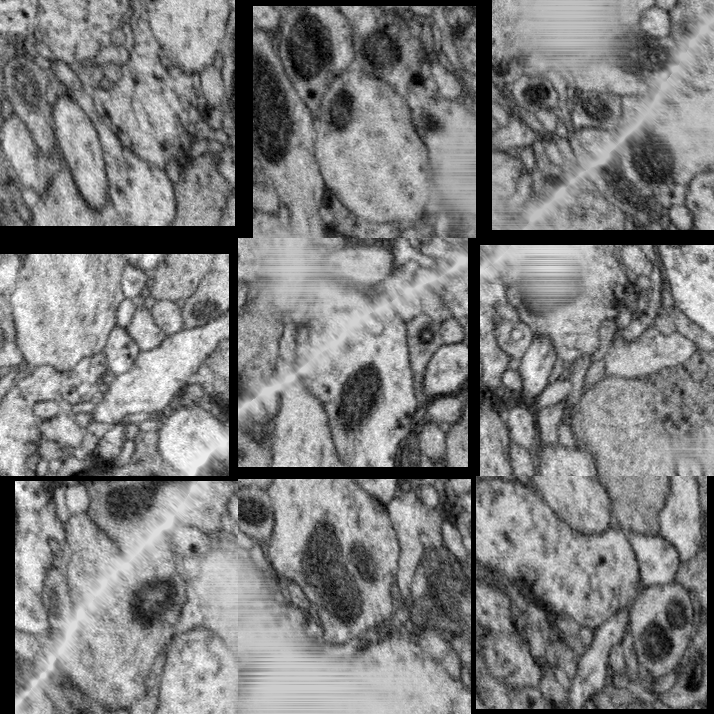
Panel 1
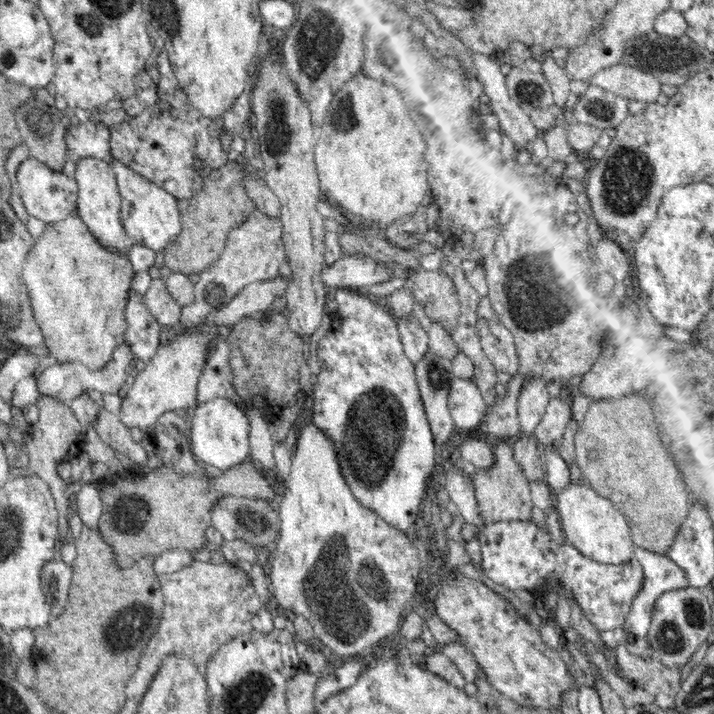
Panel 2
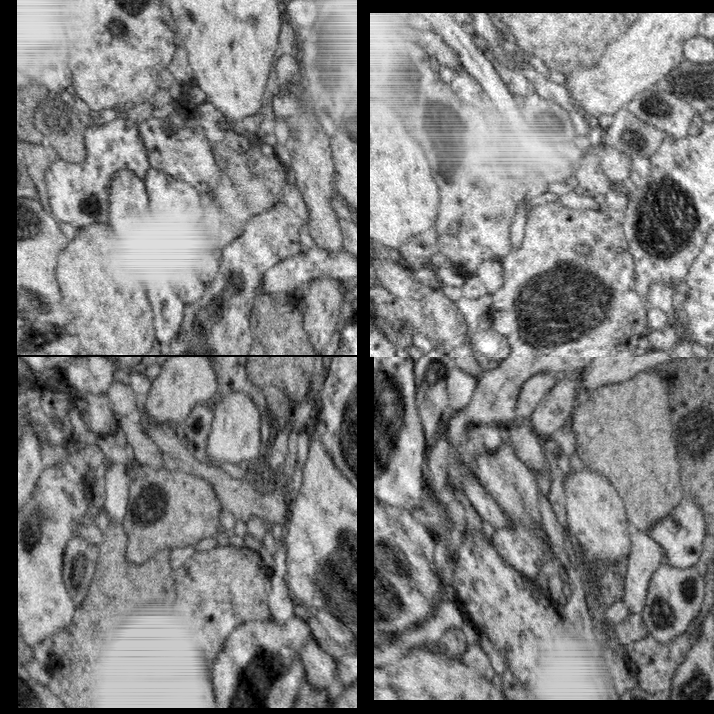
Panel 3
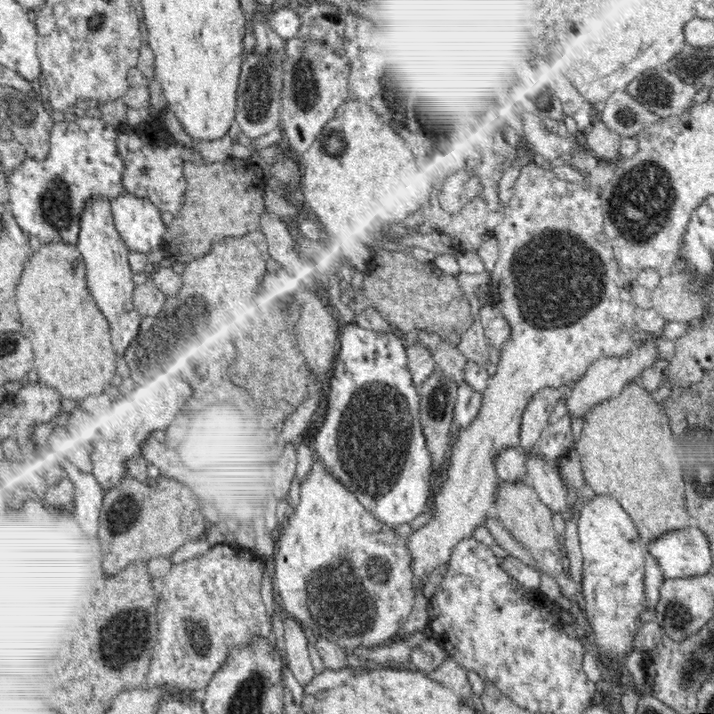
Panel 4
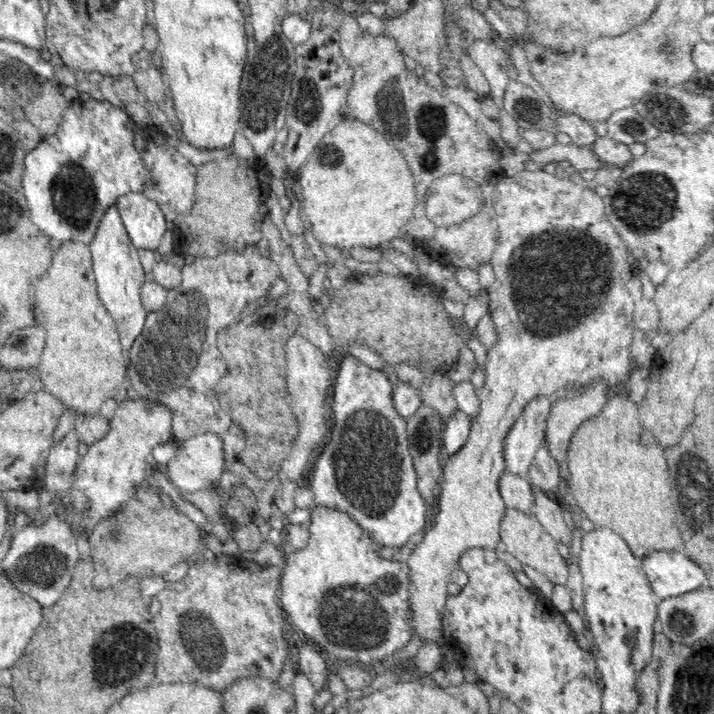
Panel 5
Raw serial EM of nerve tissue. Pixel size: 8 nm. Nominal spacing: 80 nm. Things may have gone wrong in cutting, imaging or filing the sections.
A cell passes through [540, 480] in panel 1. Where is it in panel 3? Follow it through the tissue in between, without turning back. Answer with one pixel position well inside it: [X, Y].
[596, 516]

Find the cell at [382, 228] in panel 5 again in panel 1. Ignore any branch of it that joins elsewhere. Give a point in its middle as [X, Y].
[370, 158]

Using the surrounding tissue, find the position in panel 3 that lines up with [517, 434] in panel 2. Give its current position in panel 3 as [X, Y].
[511, 408]

